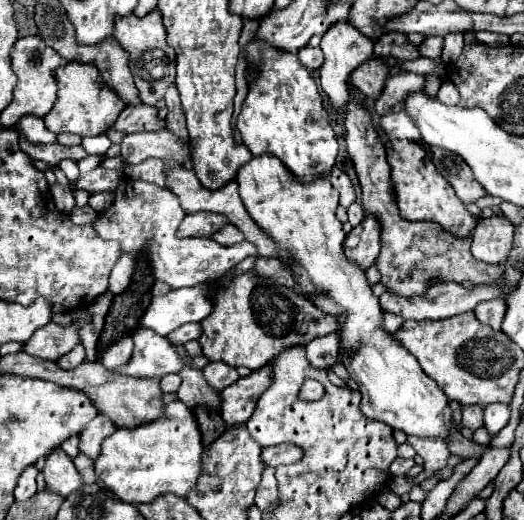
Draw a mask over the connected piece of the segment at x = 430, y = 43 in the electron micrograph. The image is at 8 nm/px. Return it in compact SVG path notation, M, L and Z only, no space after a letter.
M426 37L418 45L418 51L420 51L422 57L428 57L428 59L434 59L434 61L442 63L442 59L440 59L440 53L442 53L442 37Z

